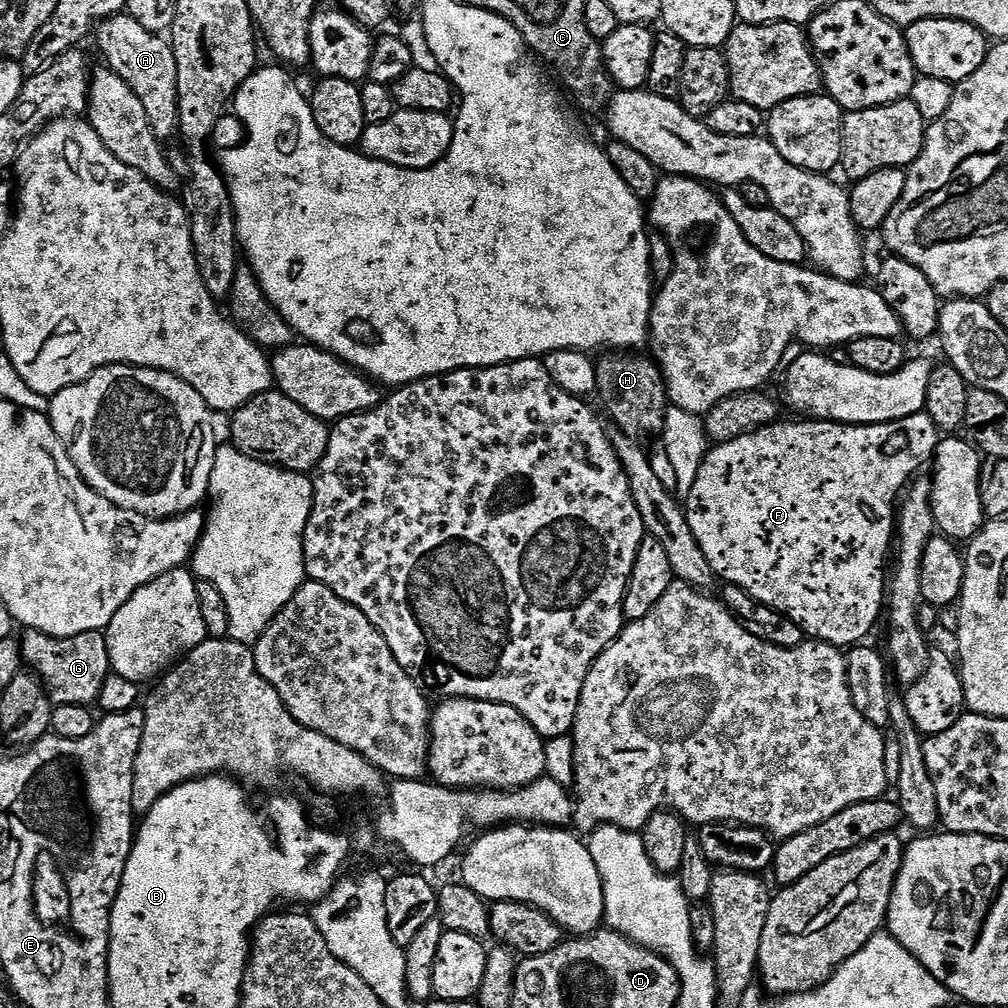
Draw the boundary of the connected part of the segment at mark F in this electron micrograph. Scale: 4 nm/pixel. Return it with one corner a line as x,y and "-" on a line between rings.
919,412
918,414
910,414
910,418
902,418
894,422
886,422
885,424
836,424
833,420
810,420
807,418
792,418
789,424
777,422
774,424
767,424
765,428
759,428
757,432
751,433
747,436
739,436
725,444
715,445
707,453
704,461
701,464
701,469
694,481
693,490
690,491
690,496
686,501
686,515
688,517
688,525
690,530
694,530
694,538
698,538
698,546
702,546
702,554
706,554
706,562
710,562
710,566
715,570
717,577
724,584
733,584
742,590
746,590
746,594
753,596
760,604
770,606
776,612
781,612
786,618
790,618
798,626
802,626
805,637
813,640
820,640
824,644
835,644
837,646
856,646
868,636
868,631
876,624
876,619
881,619
882,613
886,608
886,566
884,570
884,559
888,556
888,547
890,549
894,544
894,525
897,523
898,515
898,501
901,499
902,493
905,491
906,485
910,478
915,477
920,471
920,464
927,465
929,461
935,457
936,447
940,445
942,433
939,428
934,426
934,418
930,418
927,412

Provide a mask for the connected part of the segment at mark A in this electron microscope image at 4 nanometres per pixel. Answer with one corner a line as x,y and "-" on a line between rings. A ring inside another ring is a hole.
121,14
100,21
94,32
94,41
105,56
107,67
116,72
138,94
138,102
146,110
146,118
154,130
156,139
168,142
178,132
180,111
176,105
178,90
178,62
174,58
171,43
163,35
153,34
133,16

